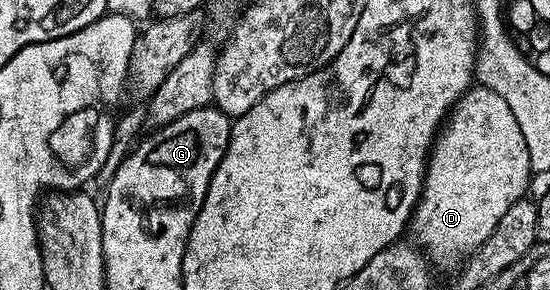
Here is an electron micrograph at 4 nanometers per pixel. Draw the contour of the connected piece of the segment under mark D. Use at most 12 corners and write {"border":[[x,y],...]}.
{"border":[[468,88],[432,142],[411,240],[455,270],[527,194],[506,101]]}

